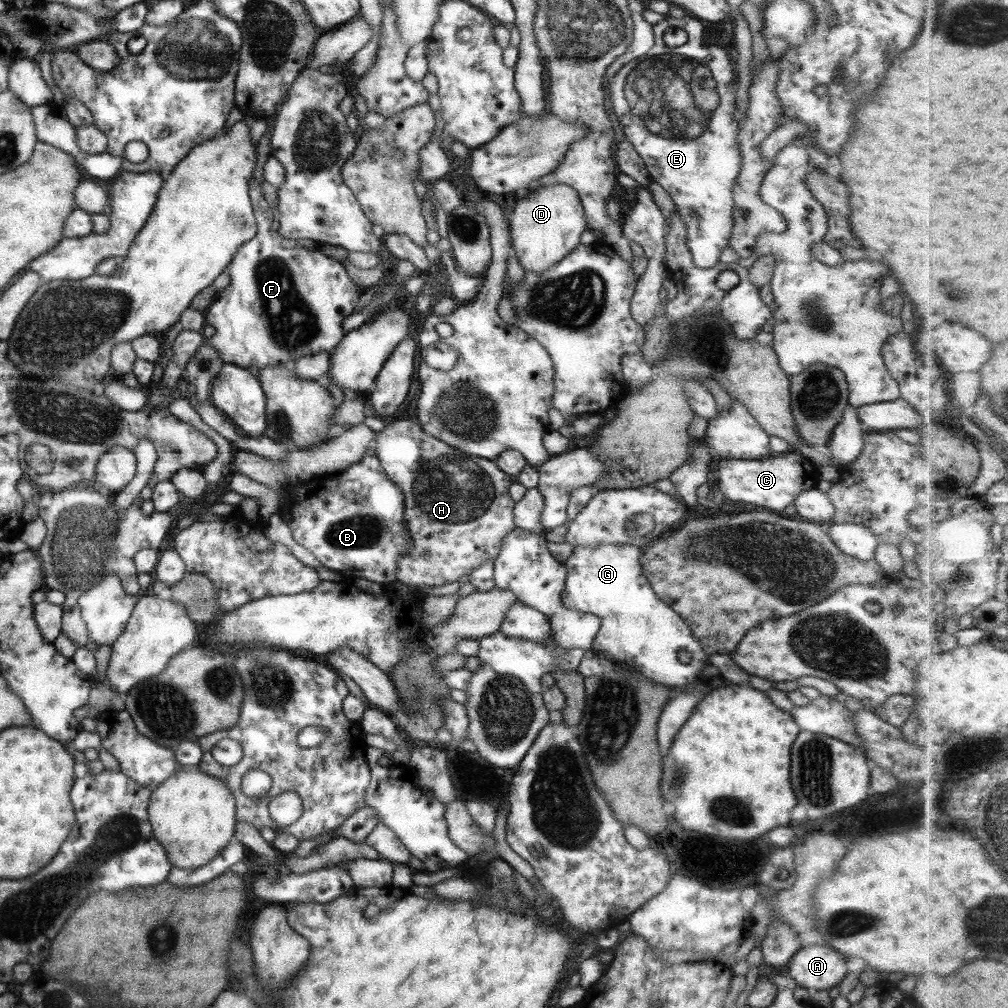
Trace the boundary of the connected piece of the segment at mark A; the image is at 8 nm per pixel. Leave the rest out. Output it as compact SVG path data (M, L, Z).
M803 946L789 960L787 972L796 987L829 991L844 978L846 960L829 946Z

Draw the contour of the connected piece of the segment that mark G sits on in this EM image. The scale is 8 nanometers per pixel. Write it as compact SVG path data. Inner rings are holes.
M599 544L596 548L584 548L584 546L575 546L571 555L563 562L565 566L565 571L567 576L565 577L564 582L564 594L561 595L561 601L563 601L563 607L567 609L575 609L578 611L583 611L589 614L594 615L597 619L600 620L600 627L598 632L594 637L592 642L593 648L592 652L603 652L609 654L612 660L614 661L614 667L623 666L624 668L635 669L643 677L647 677L652 683L663 684L664 687L692 687L696 685L703 685L703 679L700 675L703 669L707 669L707 665L710 665L709 660L707 660L707 654L703 652L700 644L695 640L691 634L691 629L688 627L686 622L681 622L680 616L677 616L671 608L667 608L659 598L655 598L655 593L651 588L650 584L647 582L645 576L643 576L641 564L639 564L641 550L633 545L623 544L623 545L611 545L611 544ZM679 652L687 652L689 656L689 662L683 664L677 659L677 654Z

